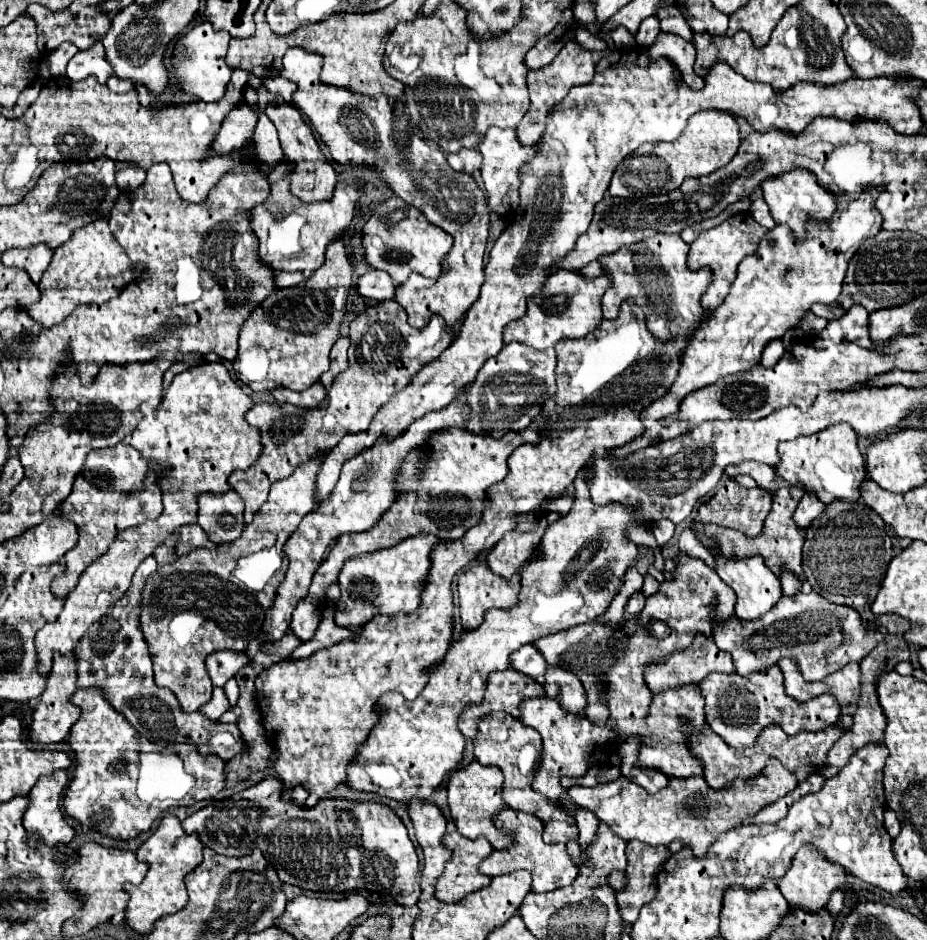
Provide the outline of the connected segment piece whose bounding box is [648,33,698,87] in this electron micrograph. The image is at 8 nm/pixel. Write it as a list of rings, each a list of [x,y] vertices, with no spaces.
[[[660,33],[660,35],[656,37],[656,41],[654,41],[654,45],[648,49],[648,55],[650,55],[652,59],[660,59],[662,55],[670,57],[670,59],[678,65],[678,69],[682,71],[682,81],[684,81],[686,85],[690,85],[690,87],[692,87],[692,79],[698,79],[698,77],[692,73],[692,67],[684,65],[684,59],[696,57],[694,45],[688,43],[688,41],[684,41],[682,37],[674,35],[674,33]]]

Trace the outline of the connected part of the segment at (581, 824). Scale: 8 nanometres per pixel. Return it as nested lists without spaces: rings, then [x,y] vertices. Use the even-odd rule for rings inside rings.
[[[578,807],[576,809],[576,823],[578,823],[578,829],[580,829],[580,835],[578,835],[578,843],[582,847],[582,851],[596,839],[596,833],[598,833],[598,827],[600,827],[600,821],[598,817],[590,811],[590,809],[584,809],[584,807]]]

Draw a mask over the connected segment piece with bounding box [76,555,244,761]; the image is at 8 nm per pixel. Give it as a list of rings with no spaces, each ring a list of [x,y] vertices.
[[[150,555],[146,557],[134,573],[132,585],[128,593],[100,619],[96,621],[88,633],[80,639],[76,653],[80,653],[80,673],[78,673],[78,687],[102,687],[108,691],[108,697],[114,709],[120,709],[124,717],[128,717],[130,725],[134,725],[140,735],[160,745],[184,741],[194,743],[202,755],[216,753],[218,757],[230,761],[232,757],[244,751],[244,741],[236,731],[224,730],[224,725],[212,725],[206,719],[196,719],[200,713],[184,713],[176,695],[170,689],[158,687],[154,683],[152,661],[148,653],[148,645],[144,641],[140,629],[140,611],[142,611],[142,591],[150,573],[158,569],[158,561]]]

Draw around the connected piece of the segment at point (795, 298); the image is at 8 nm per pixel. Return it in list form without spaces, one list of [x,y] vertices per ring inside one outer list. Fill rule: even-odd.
[[[864,190],[855,200],[838,197],[838,213],[830,223],[812,225],[812,229],[808,229],[808,241],[802,241],[798,245],[792,241],[790,229],[786,225],[776,225],[764,235],[758,251],[740,263],[738,277],[732,283],[732,289],[726,295],[724,303],[710,313],[708,321],[698,325],[694,337],[686,343],[676,381],[662,397],[652,401],[640,413],[644,433],[622,447],[610,449],[608,457],[626,457],[658,441],[668,441],[682,435],[682,425],[678,421],[666,425],[666,417],[678,413],[680,403],[688,393],[706,387],[728,373],[748,371],[756,367],[760,363],[764,347],[770,341],[780,339],[786,331],[794,329],[808,313],[810,305],[830,305],[840,297],[848,261],[862,241],[876,235],[874,233],[878,234],[882,229],[883,218],[875,208],[874,199],[868,190]],[[834,221],[840,221],[840,225],[836,225],[836,233],[840,233],[840,237],[836,235],[836,241],[832,233]],[[874,222],[878,222],[878,227],[872,227]]]

